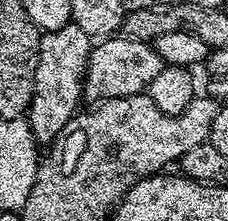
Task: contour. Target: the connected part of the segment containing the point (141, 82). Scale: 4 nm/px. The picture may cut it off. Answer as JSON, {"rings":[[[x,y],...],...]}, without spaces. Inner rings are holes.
{"rings":[[[123,35],[103,38],[93,44],[88,66],[84,72],[83,100],[88,103],[99,103],[110,99],[122,99],[130,95],[145,92],[154,78],[164,70],[165,63],[158,55],[155,44]]]}

